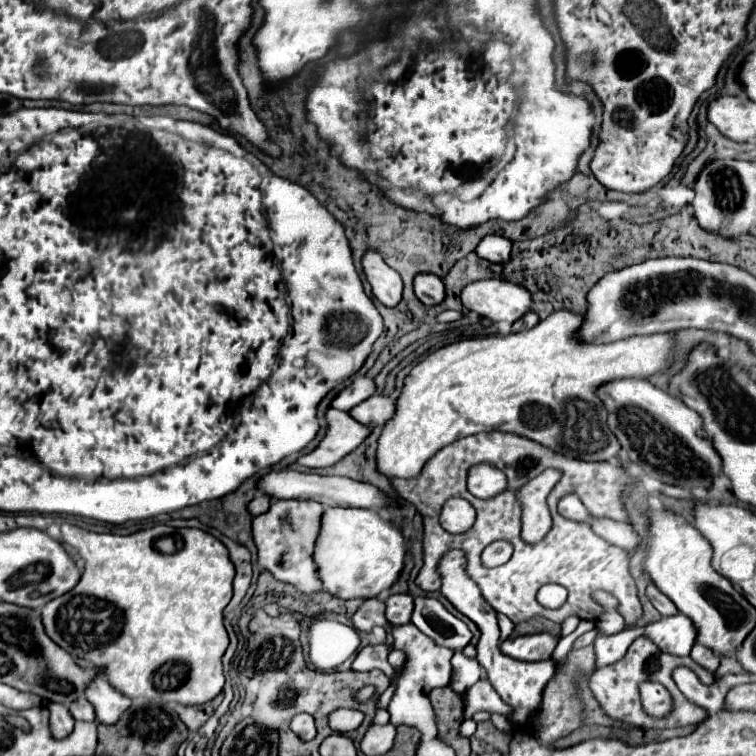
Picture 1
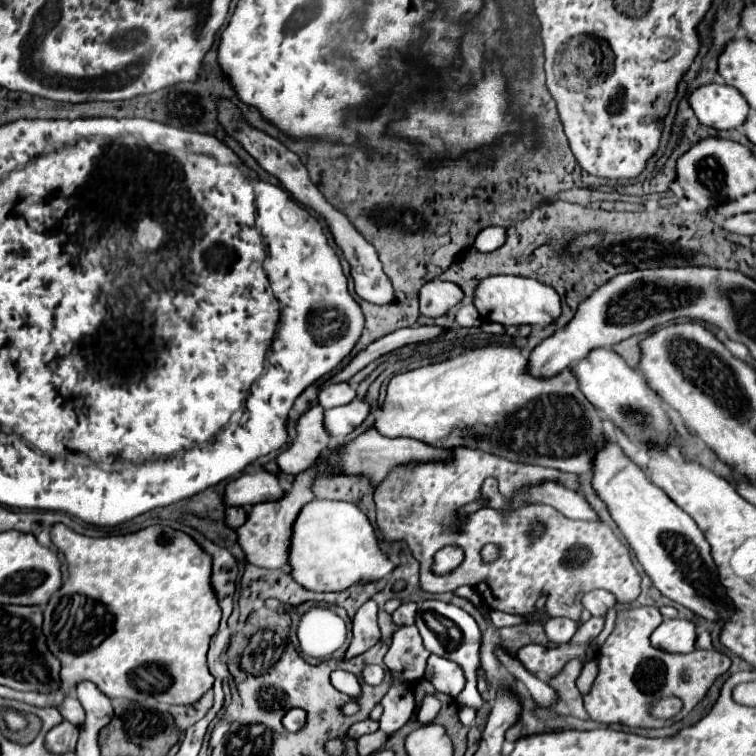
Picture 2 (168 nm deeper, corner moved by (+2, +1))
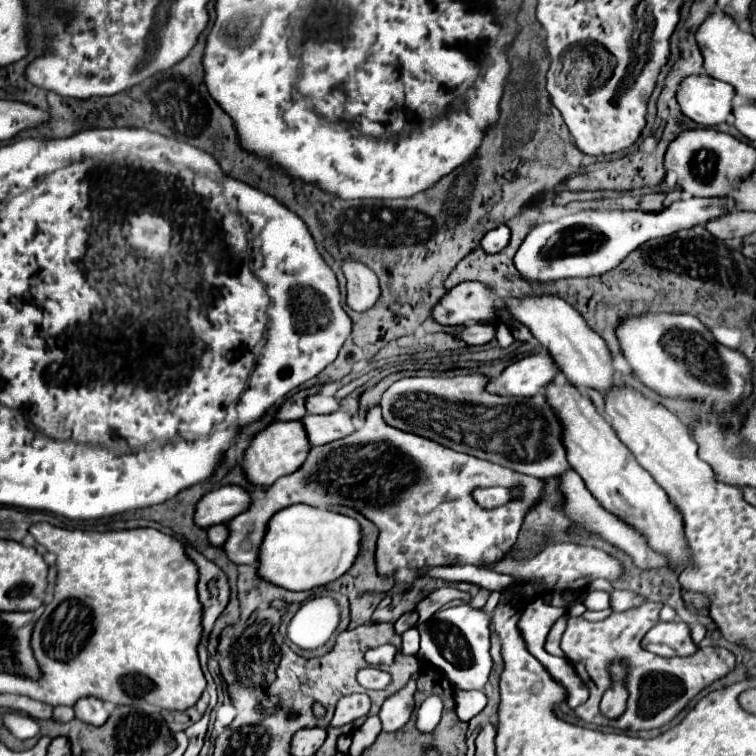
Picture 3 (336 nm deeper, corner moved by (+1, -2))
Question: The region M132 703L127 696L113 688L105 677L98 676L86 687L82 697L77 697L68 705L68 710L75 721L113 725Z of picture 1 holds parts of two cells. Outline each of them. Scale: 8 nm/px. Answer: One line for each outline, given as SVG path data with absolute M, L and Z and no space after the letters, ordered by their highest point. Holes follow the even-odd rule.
M102 676L94 677L94 681L86 687L83 697L95 709L95 723L103 725L115 724L133 703Z
M83 696L77 697L71 702L71 705L68 705L68 710L75 721L95 721L95 709Z

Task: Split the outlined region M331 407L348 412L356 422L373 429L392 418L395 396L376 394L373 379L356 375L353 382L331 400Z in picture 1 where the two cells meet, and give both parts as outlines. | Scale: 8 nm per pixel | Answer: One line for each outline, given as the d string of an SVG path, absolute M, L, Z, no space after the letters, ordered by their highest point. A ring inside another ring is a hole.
M354 376L353 382L345 386L337 396L331 400L331 407L336 410L350 412L363 400L376 394L375 382L367 376Z
M374 394L367 400L363 400L354 406L348 414L363 426L375 428L382 426L392 418L395 412L395 396L384 396L382 394Z

